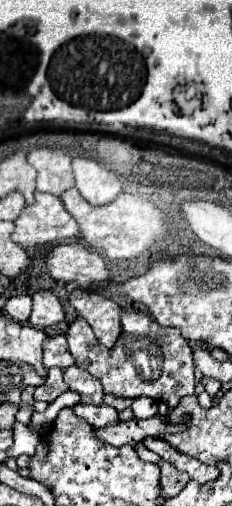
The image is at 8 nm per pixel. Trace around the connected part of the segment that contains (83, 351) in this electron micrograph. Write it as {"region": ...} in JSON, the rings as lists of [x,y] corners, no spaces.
{"region":[[[76,318],[68,328],[70,354],[76,366],[90,372],[104,386],[104,392],[120,398],[148,396],[156,402],[166,402],[170,408],[180,402],[180,398],[194,394],[194,362],[192,348],[186,340],[168,340],[168,330],[162,332],[158,340],[138,340],[136,336],[124,334],[116,340],[114,348],[106,348],[95,340],[95,335],[84,318]]]}

